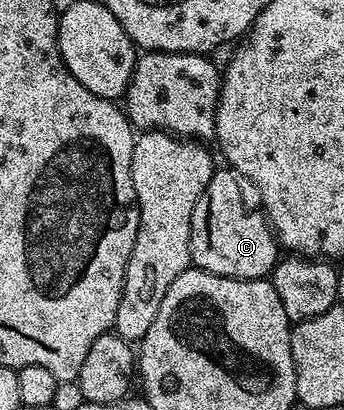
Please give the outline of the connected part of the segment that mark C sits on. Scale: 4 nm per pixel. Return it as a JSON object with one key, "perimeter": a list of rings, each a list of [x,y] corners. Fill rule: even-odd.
{"perimeter":[[[223,169],[212,173],[206,192],[202,192],[202,196],[198,196],[198,204],[194,204],[190,224],[192,266],[227,278],[267,279],[282,254],[276,232],[259,209],[251,210],[244,203],[241,179],[231,169]]]}

